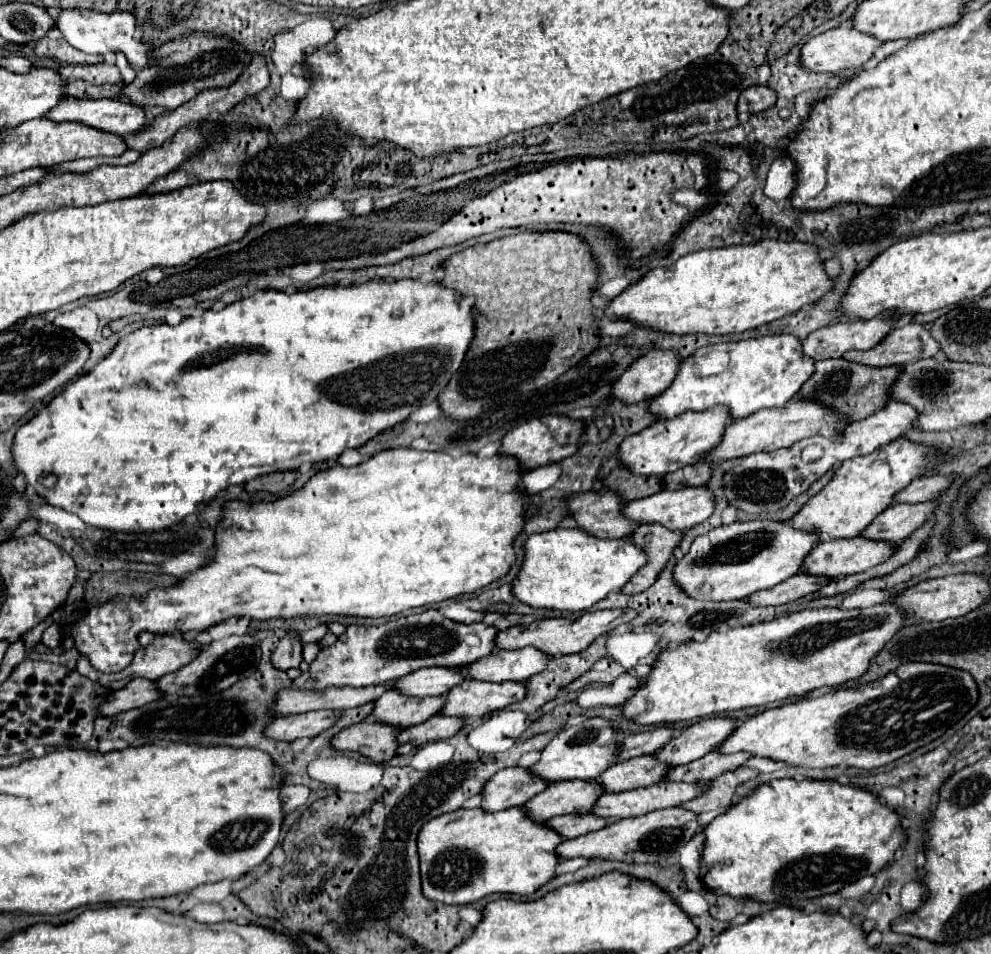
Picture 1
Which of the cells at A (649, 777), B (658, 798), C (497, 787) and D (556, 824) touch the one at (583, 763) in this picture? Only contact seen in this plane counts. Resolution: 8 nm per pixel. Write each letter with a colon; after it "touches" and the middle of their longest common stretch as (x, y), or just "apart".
A: touches (604, 769)
B: apart
C: touches (536, 775)
D: apart

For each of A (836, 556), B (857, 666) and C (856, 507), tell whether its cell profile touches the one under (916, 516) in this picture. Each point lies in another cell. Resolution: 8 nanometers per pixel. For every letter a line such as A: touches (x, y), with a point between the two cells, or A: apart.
A: touches (876, 540)
B: apart
C: touches (873, 519)

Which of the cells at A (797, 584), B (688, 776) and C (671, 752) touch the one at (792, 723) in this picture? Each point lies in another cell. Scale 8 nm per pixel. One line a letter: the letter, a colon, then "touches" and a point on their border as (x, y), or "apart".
A: apart
B: touches (733, 752)
C: touches (727, 736)

